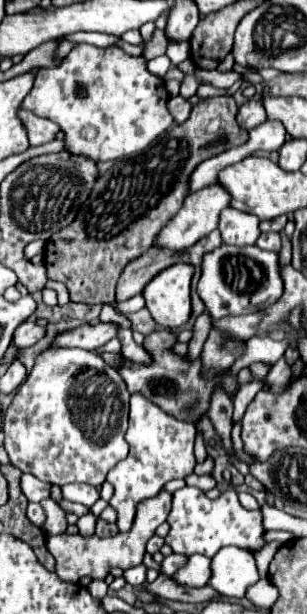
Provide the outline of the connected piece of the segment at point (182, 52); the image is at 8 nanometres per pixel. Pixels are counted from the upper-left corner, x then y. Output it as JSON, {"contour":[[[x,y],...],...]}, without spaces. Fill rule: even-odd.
{"contour":[[[182,41],[182,45],[168,43],[168,51],[166,51],[166,55],[170,57],[172,65],[182,63],[184,59],[188,59],[188,57],[190,57],[190,45],[188,45],[188,41]]]}

